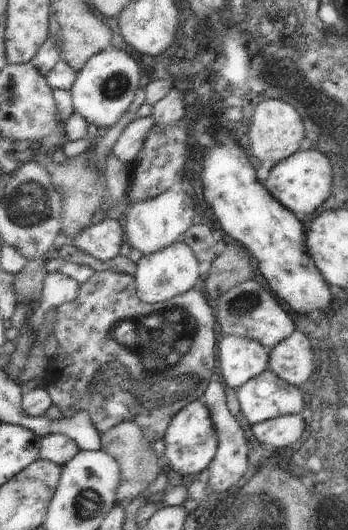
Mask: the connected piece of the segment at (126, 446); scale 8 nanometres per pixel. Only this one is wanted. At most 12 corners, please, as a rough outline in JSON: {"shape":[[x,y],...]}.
{"shape":[[136,422],[100,434],[119,464],[116,501],[129,503],[162,472]]}

